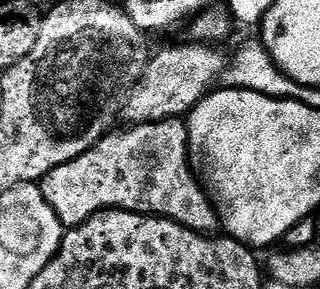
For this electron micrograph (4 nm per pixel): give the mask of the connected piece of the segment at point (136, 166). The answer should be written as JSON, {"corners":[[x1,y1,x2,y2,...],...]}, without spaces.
{"corners":[[184,119,160,120,154,124,125,126,122,132,113,130,94,148,79,158,51,170,39,182,43,198,55,210,65,226,76,226,90,220,97,212,111,208,122,208,124,212,141,212,145,216,162,216,174,220,193,232,213,234,218,231,217,211,195,175,189,159,189,125]]}

